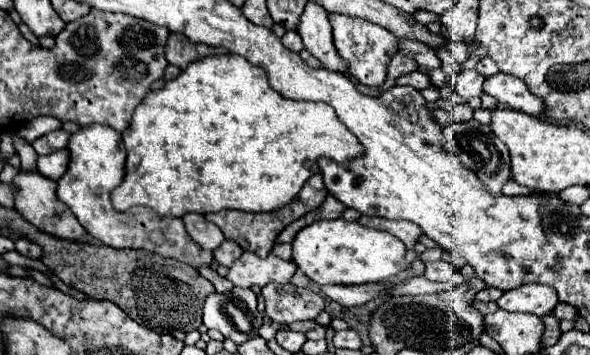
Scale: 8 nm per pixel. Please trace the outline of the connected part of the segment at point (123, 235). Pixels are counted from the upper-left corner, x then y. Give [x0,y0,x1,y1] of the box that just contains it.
[57,123,213,269]

